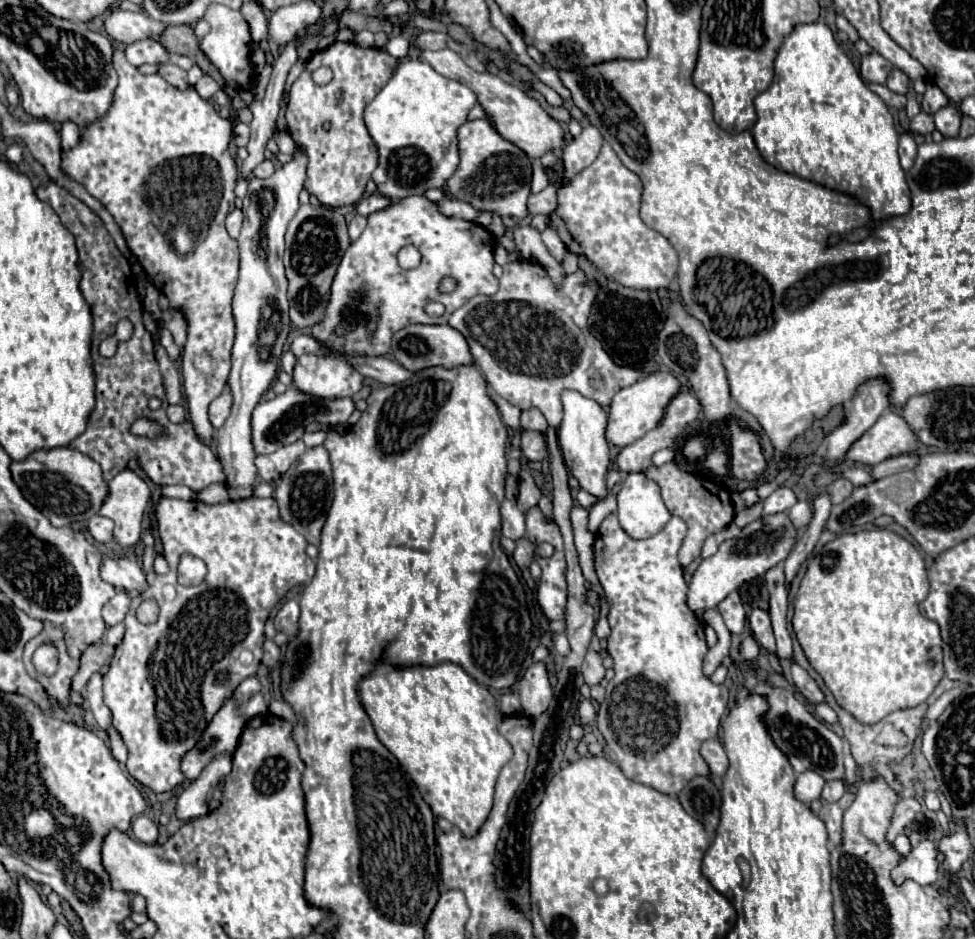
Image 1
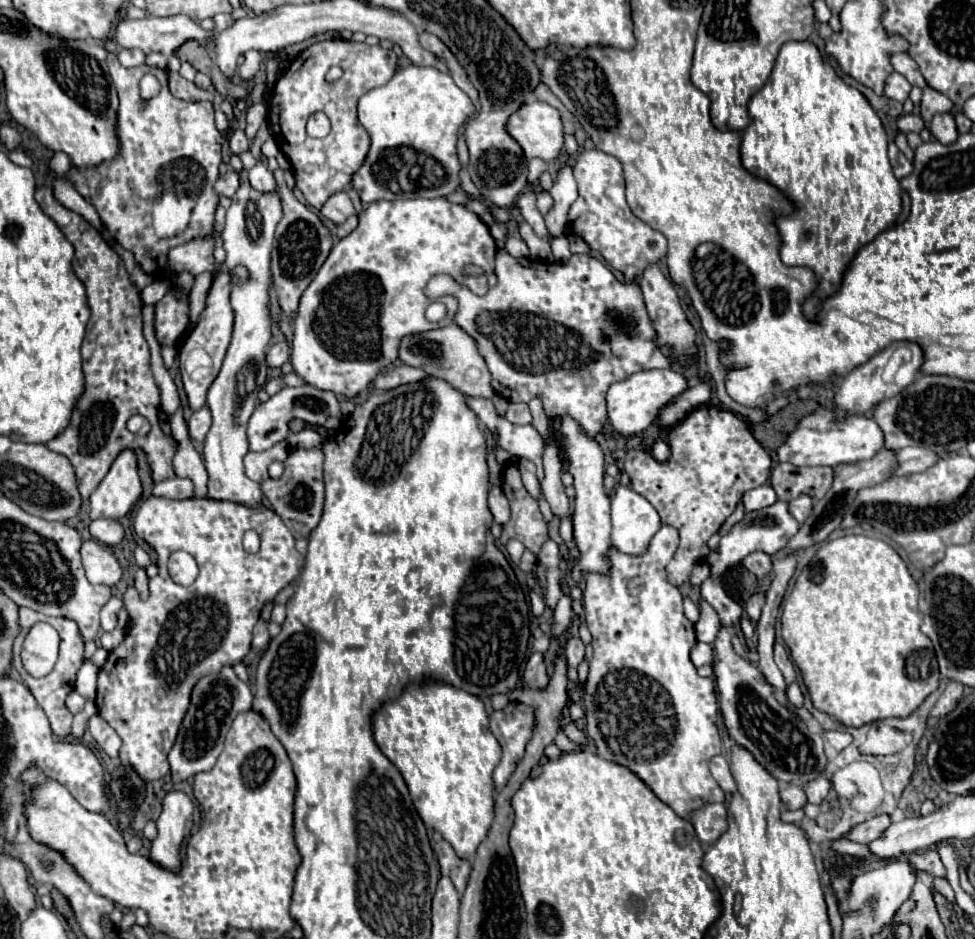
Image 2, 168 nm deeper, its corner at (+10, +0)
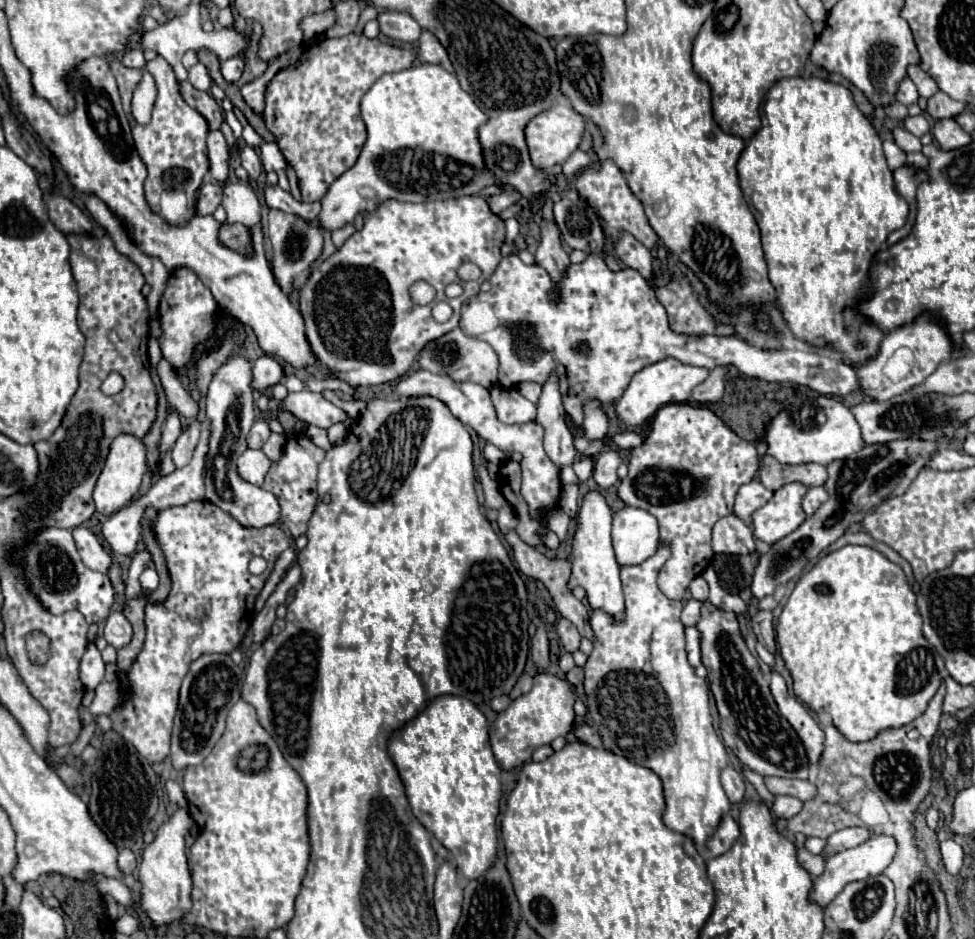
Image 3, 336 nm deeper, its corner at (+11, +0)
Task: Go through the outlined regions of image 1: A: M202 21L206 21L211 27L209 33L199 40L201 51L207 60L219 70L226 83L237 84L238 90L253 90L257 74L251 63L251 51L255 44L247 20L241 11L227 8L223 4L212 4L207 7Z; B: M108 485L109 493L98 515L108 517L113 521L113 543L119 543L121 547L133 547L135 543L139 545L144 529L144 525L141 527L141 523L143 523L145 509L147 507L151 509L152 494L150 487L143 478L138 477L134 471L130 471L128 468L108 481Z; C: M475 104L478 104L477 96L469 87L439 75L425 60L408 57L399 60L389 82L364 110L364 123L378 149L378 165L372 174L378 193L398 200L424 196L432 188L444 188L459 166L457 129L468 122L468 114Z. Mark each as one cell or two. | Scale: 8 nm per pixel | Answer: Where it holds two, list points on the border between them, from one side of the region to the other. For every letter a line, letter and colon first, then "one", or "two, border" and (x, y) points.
A: one
B: one
C: one

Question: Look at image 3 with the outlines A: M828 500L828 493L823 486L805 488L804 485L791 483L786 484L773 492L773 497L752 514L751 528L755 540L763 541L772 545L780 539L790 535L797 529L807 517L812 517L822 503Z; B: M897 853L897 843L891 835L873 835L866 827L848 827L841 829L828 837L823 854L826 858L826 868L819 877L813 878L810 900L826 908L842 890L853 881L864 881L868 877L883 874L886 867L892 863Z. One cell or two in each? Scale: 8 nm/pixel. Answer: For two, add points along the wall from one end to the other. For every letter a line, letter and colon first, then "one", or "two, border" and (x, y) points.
A: two, border (808, 488), (800, 502), (800, 507), (806, 517)
B: two, border (873, 836), (870, 836), (860, 844), (827, 856)

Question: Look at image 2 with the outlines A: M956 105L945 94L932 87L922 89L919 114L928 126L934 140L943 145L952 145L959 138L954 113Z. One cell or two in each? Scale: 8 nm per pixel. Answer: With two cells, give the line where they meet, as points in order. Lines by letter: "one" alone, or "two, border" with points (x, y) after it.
A: two, border (953, 113), (950, 111), (935, 114), (928, 125)

